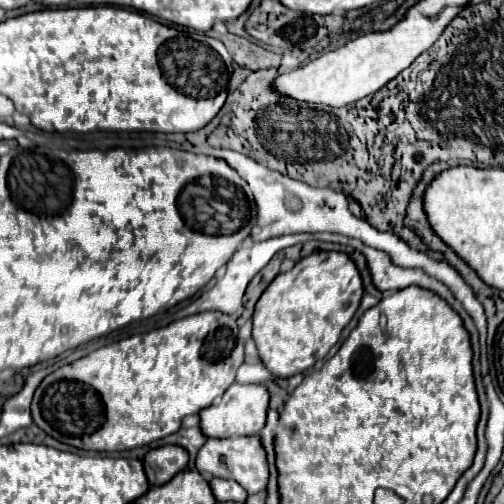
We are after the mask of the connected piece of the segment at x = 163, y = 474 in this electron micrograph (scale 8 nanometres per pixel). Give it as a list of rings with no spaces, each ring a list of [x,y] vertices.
[[[161,445],[143,457],[143,469],[149,485],[163,485],[187,467],[189,455],[179,445]]]

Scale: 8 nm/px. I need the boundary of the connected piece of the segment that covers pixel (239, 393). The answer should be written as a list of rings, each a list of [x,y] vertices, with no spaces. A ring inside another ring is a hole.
[[[233,383],[219,401],[215,401],[211,407],[203,409],[199,413],[201,417],[201,433],[209,439],[227,439],[227,437],[249,437],[257,435],[267,417],[267,405],[269,405],[269,393],[263,385],[237,385]]]

